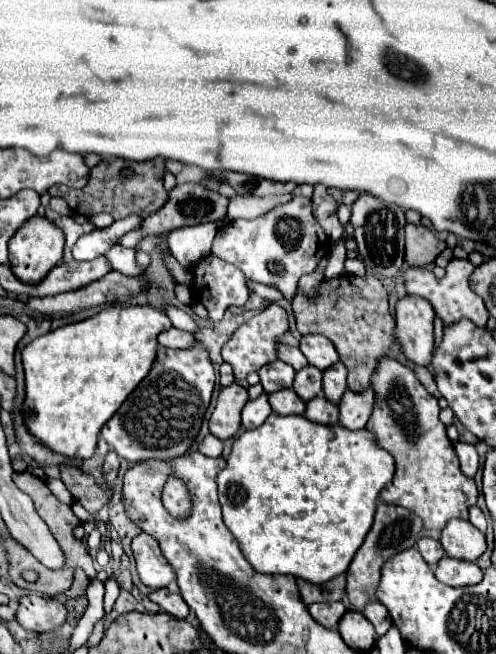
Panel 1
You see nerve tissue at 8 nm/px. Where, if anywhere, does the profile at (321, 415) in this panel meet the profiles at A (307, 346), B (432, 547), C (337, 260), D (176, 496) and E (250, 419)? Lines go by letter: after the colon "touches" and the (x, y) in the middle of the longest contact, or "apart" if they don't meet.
A: apart
B: apart
C: apart
D: apart
E: apart

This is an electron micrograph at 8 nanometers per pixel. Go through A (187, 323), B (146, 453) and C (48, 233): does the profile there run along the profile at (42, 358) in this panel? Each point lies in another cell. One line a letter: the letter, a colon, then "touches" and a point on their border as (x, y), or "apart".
A: touches (168, 318)
B: touches (132, 390)
C: apart

